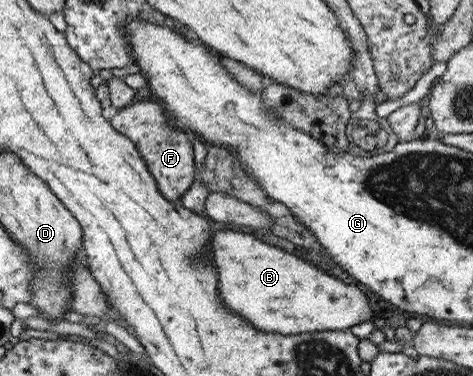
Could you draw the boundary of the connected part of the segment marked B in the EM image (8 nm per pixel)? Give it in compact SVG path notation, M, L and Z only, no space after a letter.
M219 231L209 239L210 247L204 252L204 259L212 259L217 270L217 292L221 293L223 303L243 315L261 331L275 333L305 333L313 331L349 331L364 322L371 321L373 309L365 292L355 285L345 283L333 275L327 275L325 270L311 265L311 259L300 259L279 247L268 245L255 238L255 235L244 232Z

